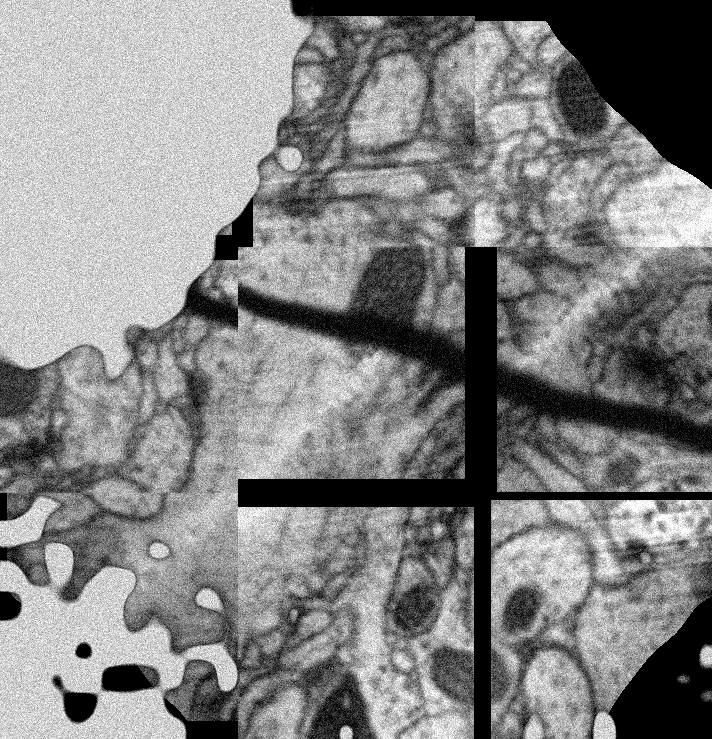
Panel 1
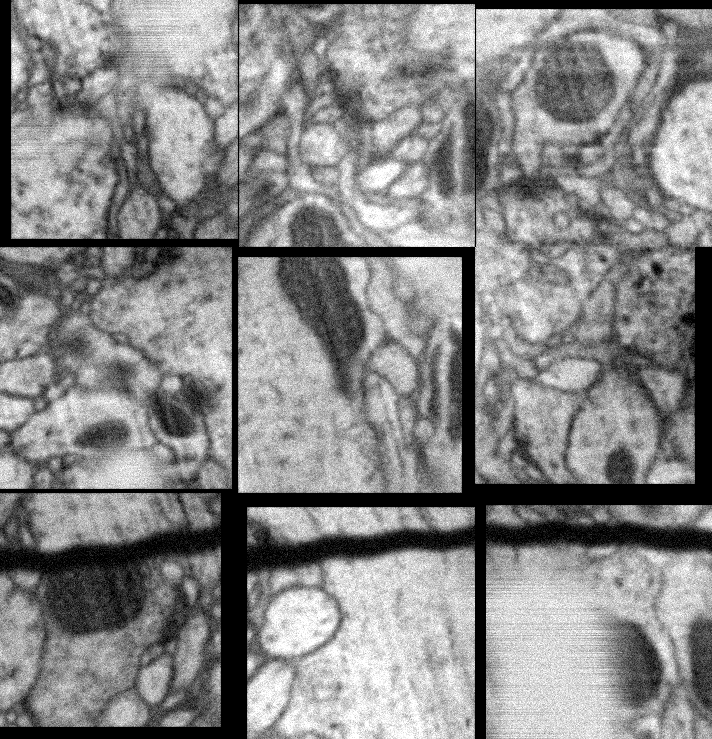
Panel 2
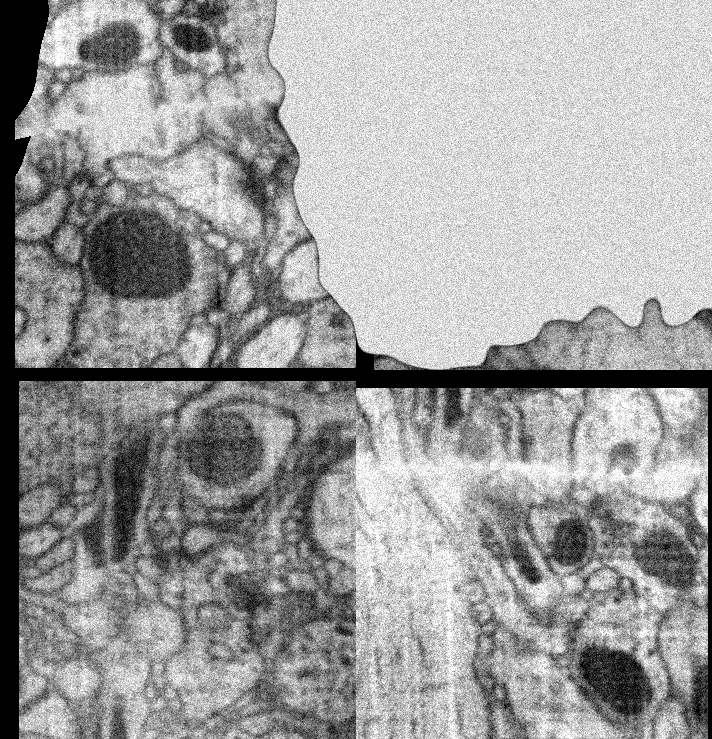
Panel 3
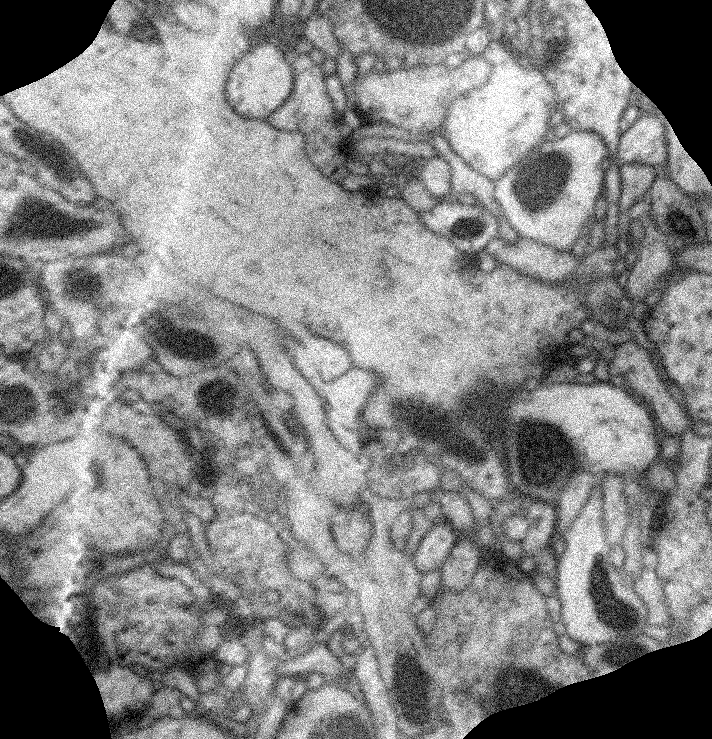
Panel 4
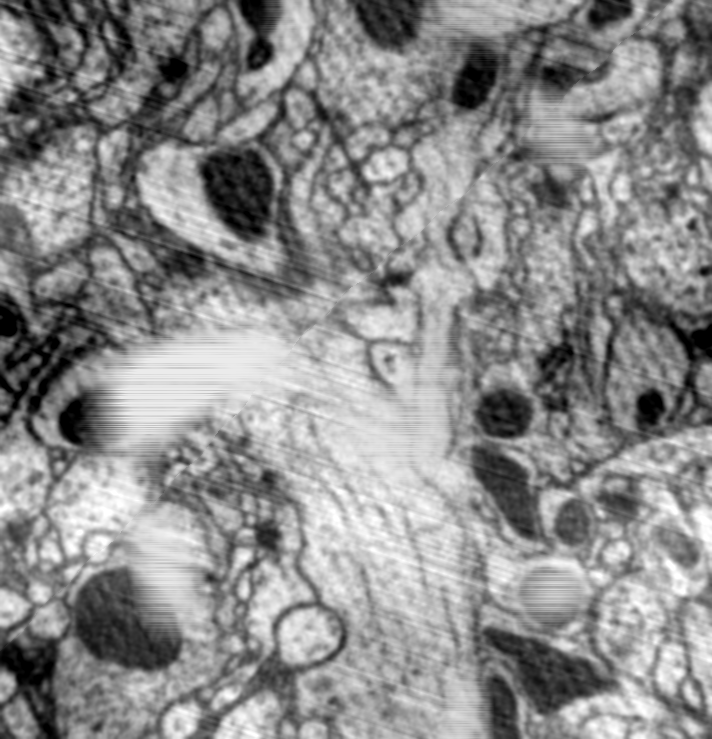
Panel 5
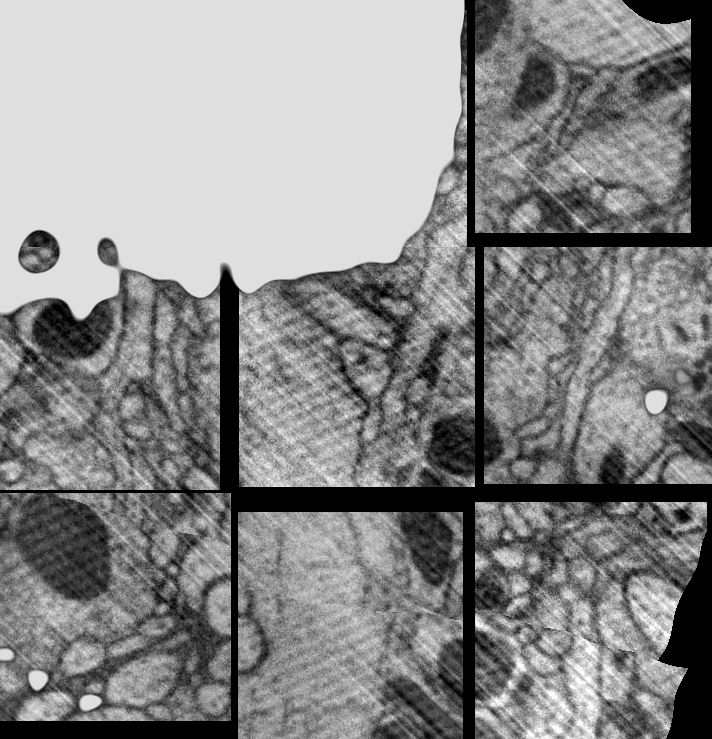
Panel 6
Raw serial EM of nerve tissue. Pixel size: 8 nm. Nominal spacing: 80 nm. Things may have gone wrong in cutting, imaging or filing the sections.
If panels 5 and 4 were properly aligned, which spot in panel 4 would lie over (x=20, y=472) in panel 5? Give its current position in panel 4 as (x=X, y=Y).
(x=580, y=97)

